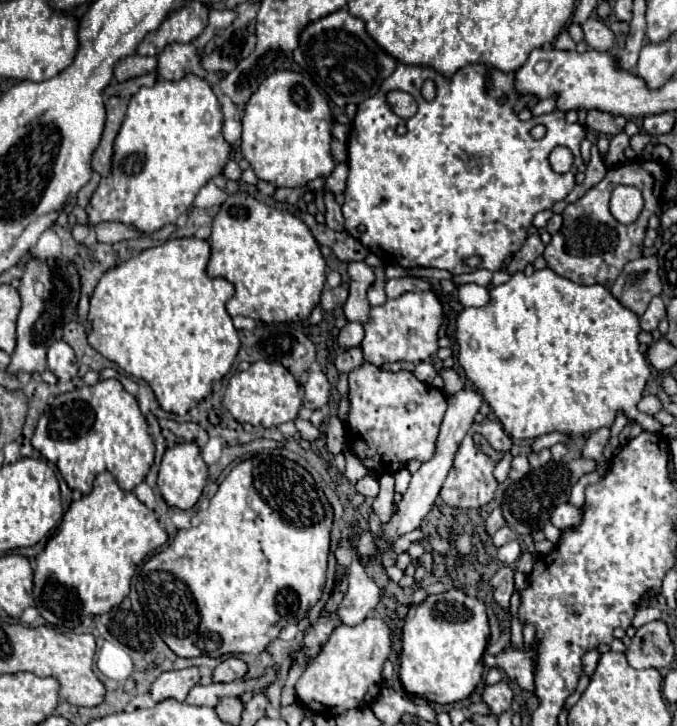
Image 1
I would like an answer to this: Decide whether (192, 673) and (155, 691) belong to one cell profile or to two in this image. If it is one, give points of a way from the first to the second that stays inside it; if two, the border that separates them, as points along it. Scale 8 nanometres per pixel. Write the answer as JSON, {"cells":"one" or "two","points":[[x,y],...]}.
{"cells":"one","points":[[176,686]]}

